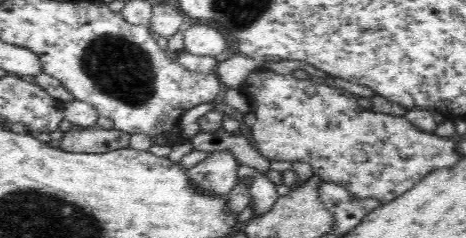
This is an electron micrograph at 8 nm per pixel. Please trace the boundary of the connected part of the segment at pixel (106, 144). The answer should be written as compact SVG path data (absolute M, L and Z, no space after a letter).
M73 125L64 133L59 148L65 152L109 153L129 147L130 135L117 129Z

